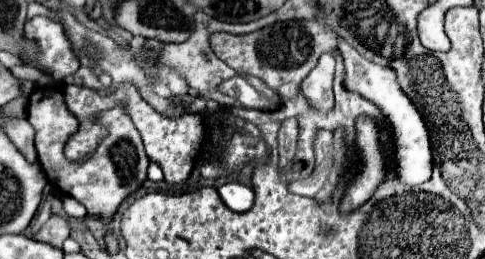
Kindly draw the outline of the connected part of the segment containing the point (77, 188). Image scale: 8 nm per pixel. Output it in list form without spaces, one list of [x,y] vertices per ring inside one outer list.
[[[50,85],[36,87],[32,95],[28,97],[28,117],[26,119],[36,129],[34,143],[38,151],[38,161],[46,177],[62,193],[80,201],[86,207],[90,217],[100,217],[108,221],[118,209],[118,205],[144,183],[146,169],[148,169],[148,157],[144,153],[144,145],[142,145],[138,129],[134,127],[132,119],[120,107],[114,107],[98,115],[98,121],[106,127],[108,135],[100,141],[98,149],[80,163],[68,161],[64,157],[64,145],[78,131],[80,121],[76,119],[74,113],[68,111],[60,89],[54,89]]]

